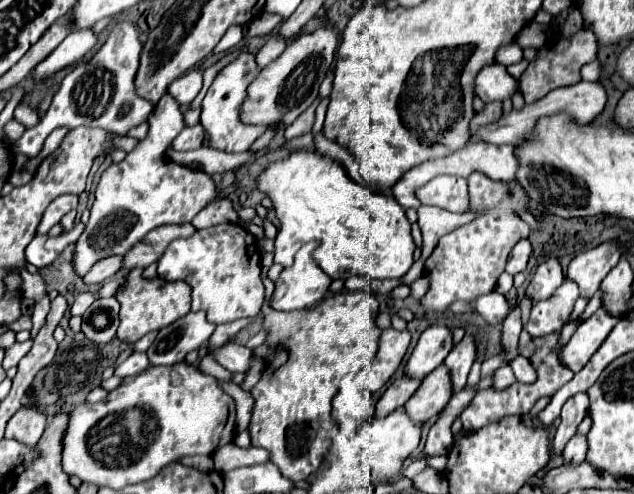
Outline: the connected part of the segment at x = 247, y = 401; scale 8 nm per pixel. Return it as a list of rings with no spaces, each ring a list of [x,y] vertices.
[[[220,380],[221,388],[225,392],[229,392],[237,404],[237,432],[247,430],[249,428],[249,420],[251,420],[251,412],[253,412],[253,394],[249,390],[243,390],[237,384],[227,384],[226,381]]]

